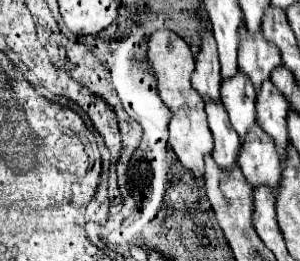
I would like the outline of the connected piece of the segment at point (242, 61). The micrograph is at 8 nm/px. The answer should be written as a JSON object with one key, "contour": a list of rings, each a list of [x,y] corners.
{"contour":[[[245,23],[239,29],[239,37],[239,69],[253,81],[255,89],[259,89],[261,83],[271,77],[271,71],[281,63],[281,55],[273,43],[265,41],[261,31],[257,35],[251,35],[245,29]]]}

